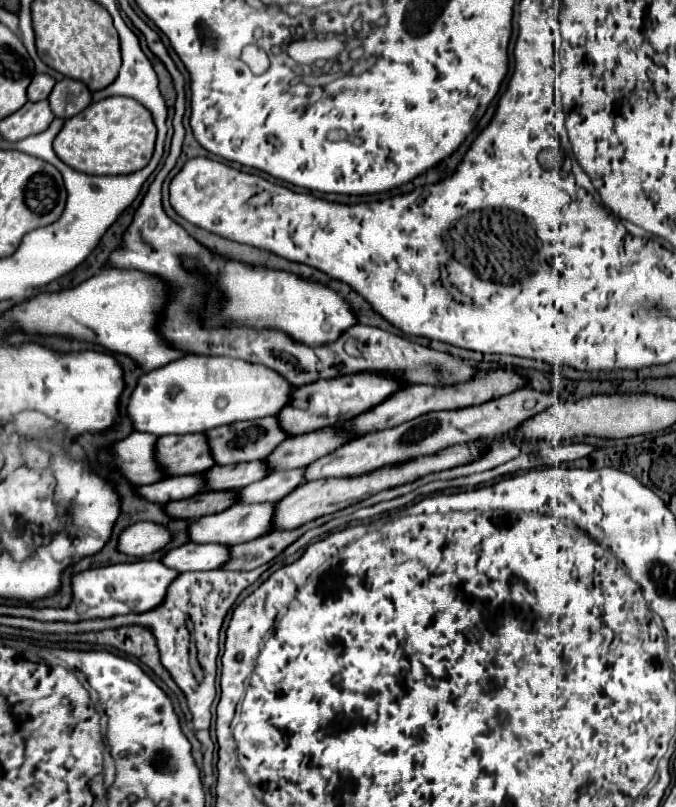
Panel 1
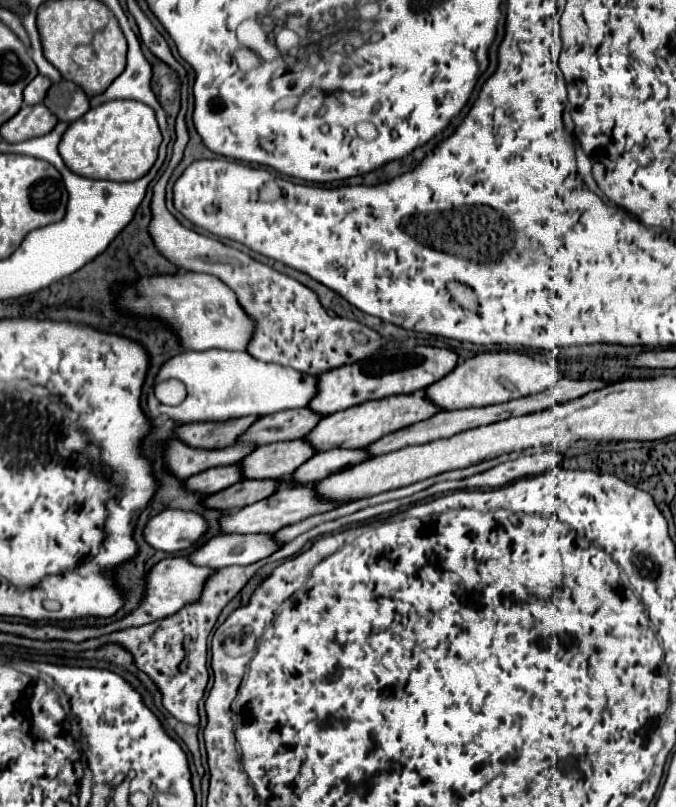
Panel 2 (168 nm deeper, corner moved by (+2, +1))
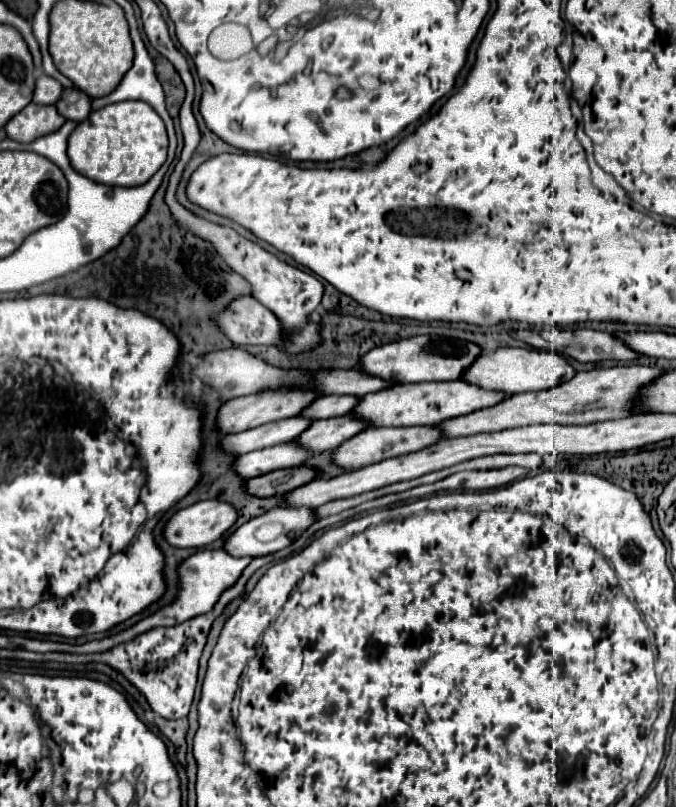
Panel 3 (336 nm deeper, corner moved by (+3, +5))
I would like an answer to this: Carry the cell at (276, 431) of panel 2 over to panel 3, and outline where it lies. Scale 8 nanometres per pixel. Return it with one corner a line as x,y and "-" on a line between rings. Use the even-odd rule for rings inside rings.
331,395
331,397
317,397
311,405
307,405
299,415
309,417
309,421
317,419
329,419
347,415
357,405
357,397
351,395

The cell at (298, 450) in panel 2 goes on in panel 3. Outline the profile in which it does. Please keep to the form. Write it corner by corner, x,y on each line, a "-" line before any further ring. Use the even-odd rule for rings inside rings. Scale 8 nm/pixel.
331,417
323,421
315,421
301,437
295,437
293,441
301,445
303,449
309,449
311,453
325,453
335,447
339,447
345,439
357,435
359,431
365,429
363,421
349,417

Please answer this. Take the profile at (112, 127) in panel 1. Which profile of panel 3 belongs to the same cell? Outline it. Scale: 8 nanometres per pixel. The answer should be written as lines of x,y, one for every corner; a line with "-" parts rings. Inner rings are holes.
119,101
91,111
67,141
71,167
81,175
119,187
133,187
147,181
167,157
167,133
161,117
143,101

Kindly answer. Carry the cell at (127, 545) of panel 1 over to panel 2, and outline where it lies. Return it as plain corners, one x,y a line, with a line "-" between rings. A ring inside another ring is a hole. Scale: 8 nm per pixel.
166,509
148,521
144,537
154,549
176,553
192,547
206,531
208,523
202,515
194,511

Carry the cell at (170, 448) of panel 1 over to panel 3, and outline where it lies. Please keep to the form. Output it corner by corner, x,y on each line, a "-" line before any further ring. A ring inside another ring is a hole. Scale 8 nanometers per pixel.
281,389
281,391
265,391
265,393
257,393
257,395
249,395
249,397
239,397
233,401
227,401
219,413
217,413
217,427
221,433
241,433
271,421
279,421
279,419
287,419
287,417
295,417
299,415
299,411
303,407
307,407
317,395
311,391
299,391
299,389

